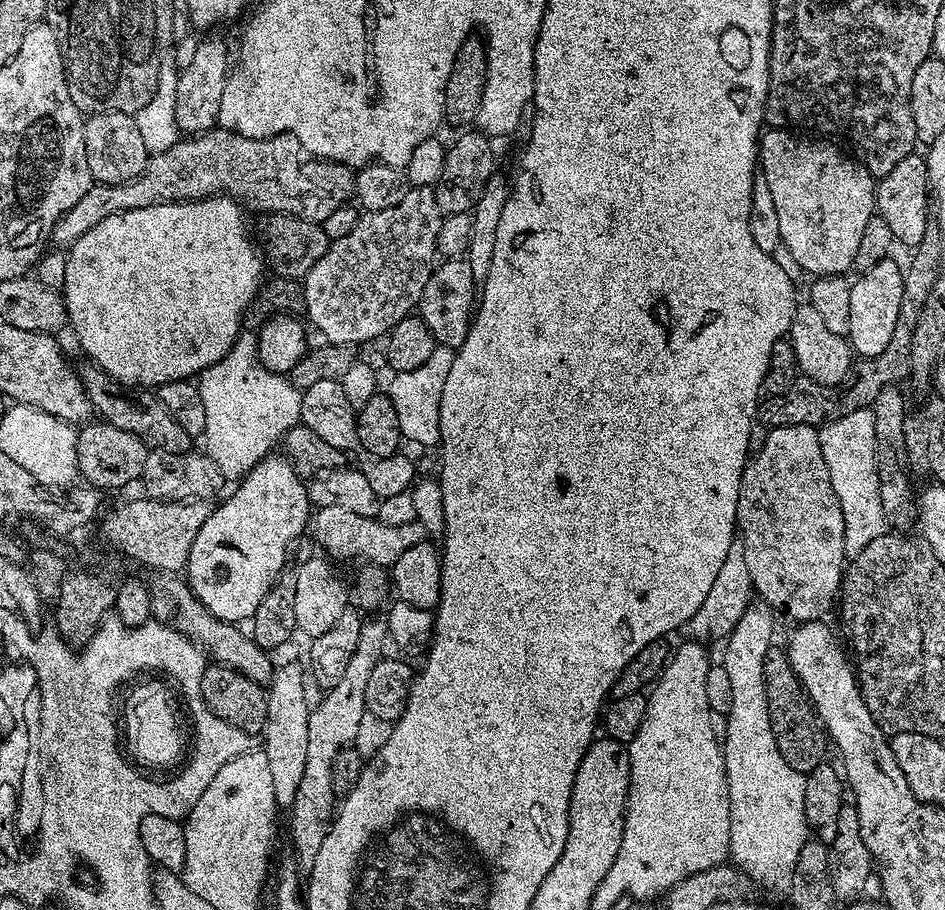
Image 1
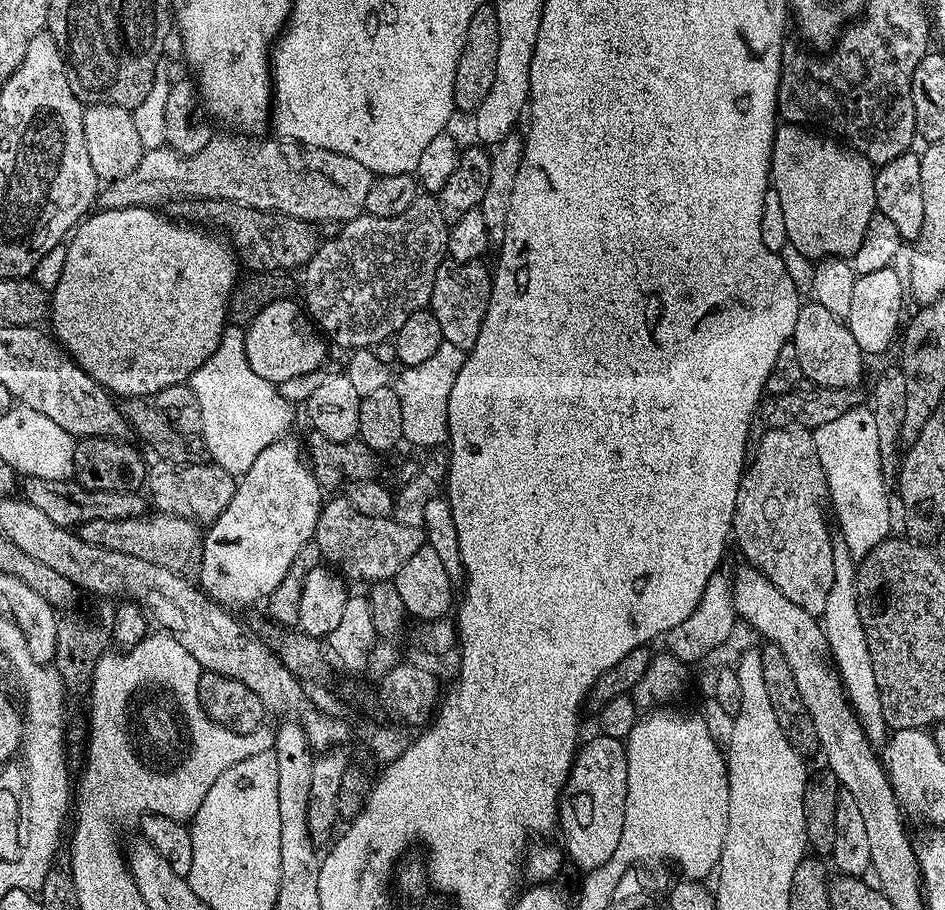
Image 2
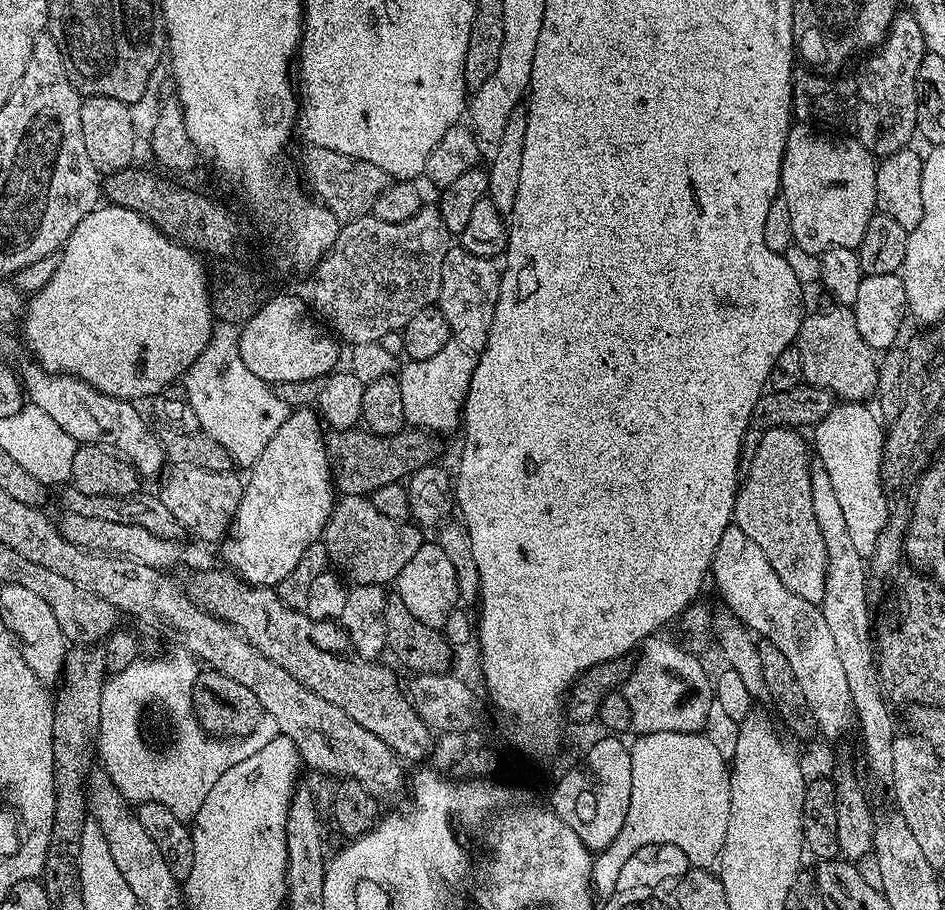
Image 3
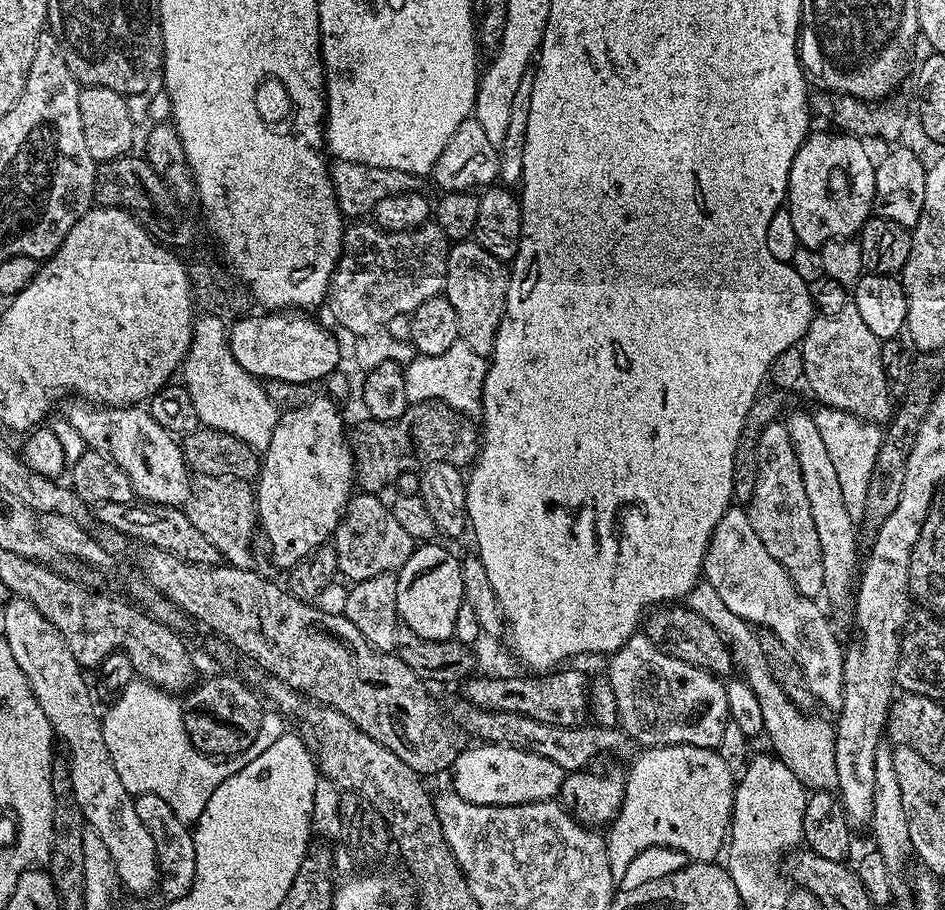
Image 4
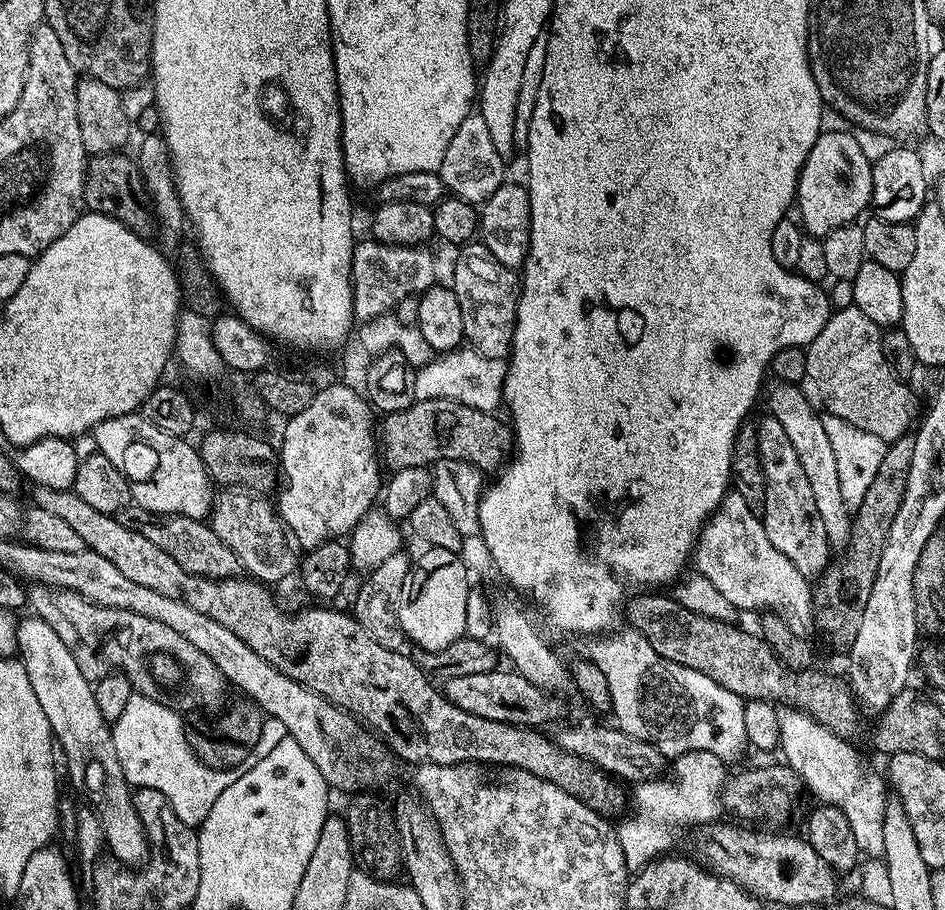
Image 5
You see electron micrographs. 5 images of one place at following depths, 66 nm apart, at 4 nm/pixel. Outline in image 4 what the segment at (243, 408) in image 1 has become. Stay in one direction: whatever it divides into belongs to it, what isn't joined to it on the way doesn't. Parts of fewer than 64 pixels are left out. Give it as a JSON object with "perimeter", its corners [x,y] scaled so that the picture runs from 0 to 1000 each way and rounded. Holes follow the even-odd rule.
{"perimeter":[[[213,346],[204,353],[202,378],[192,400],[190,415],[207,449],[215,469],[241,476],[278,497],[289,480],[296,451],[285,438],[280,423],[248,396],[242,380],[240,355],[225,347]]]}

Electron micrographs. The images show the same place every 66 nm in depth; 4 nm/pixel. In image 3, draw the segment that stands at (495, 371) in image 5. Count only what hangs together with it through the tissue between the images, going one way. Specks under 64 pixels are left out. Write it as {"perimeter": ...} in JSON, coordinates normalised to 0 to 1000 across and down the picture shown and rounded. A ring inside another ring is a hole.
{"perimeter":[[[476,374],[458,392],[431,397],[424,403],[420,418],[425,432],[429,465],[442,473],[457,477],[476,475],[486,469],[490,456],[492,435],[504,401],[503,390]]]}

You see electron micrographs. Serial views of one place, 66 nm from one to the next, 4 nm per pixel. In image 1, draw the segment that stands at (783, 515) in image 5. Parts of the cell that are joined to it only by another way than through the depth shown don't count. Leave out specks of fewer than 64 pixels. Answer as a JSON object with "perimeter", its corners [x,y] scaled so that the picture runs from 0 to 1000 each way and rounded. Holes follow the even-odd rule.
{"perimeter":[[[833,466],[813,473],[808,488],[787,512],[779,579],[781,593],[787,598],[799,654],[814,669],[822,674],[831,673],[838,684],[872,681],[880,663],[884,659],[886,663],[891,651],[895,608],[891,556],[887,556],[887,543],[883,543],[883,534],[878,534],[878,516],[874,516],[874,503],[870,503],[868,477],[863,470],[852,466]]]}

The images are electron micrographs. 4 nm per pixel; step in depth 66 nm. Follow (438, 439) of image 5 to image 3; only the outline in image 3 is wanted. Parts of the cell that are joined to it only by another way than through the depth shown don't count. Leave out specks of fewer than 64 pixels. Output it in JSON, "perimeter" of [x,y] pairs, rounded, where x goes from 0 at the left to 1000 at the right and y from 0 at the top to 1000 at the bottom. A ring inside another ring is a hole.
{"perimeter":[[[384,468],[348,474],[345,487],[354,535],[363,544],[389,545],[404,534],[422,532],[444,513],[458,509],[456,482],[448,473],[429,473],[416,479],[401,479]]]}

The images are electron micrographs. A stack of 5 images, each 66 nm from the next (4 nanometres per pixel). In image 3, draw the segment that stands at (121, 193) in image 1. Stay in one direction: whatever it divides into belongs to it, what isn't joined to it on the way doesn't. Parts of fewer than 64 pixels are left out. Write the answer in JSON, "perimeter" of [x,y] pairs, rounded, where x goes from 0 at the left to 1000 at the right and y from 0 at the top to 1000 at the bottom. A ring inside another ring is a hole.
{"perimeter":[[[329,160],[323,164],[317,185],[326,201],[325,210],[337,223],[361,244],[390,236],[396,226],[396,218],[400,218],[400,213],[404,213],[404,209],[408,209],[413,201],[408,187],[404,187],[404,182],[396,182],[396,178],[383,178],[383,174],[370,174],[370,169],[358,169],[358,165]]]}

